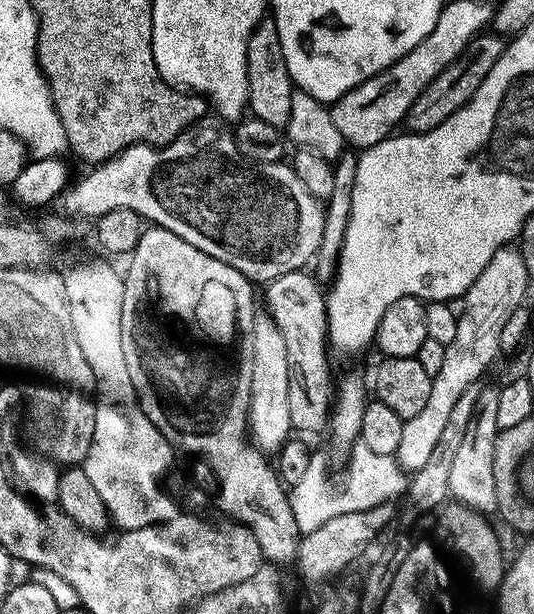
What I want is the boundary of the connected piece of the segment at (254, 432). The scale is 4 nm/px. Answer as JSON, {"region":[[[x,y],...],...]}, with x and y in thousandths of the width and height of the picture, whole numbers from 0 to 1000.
{"region":[[[498,507],[479,508],[474,520],[474,630],[463,691],[478,730],[500,741],[521,739],[549,705],[541,682],[541,578],[534,578],[534,552],[526,552],[519,526]]]}

